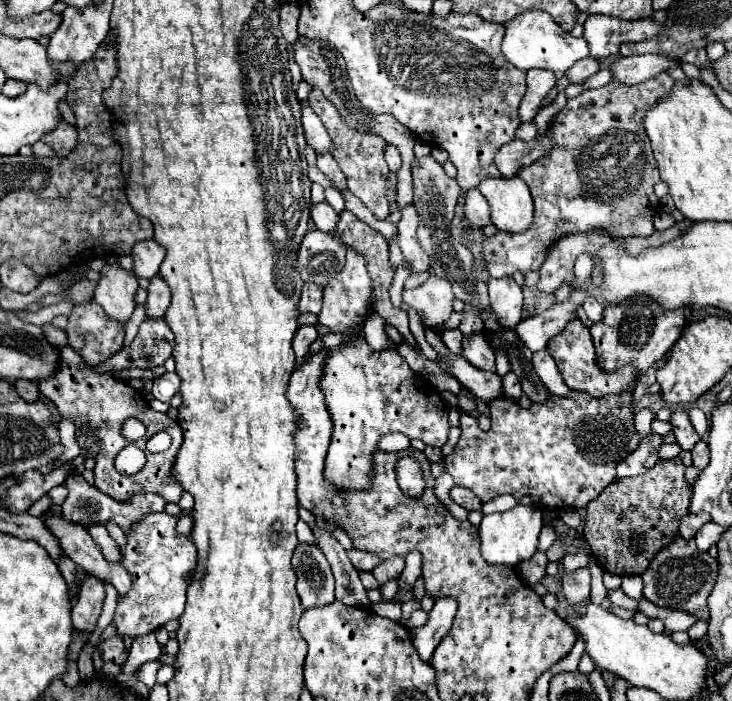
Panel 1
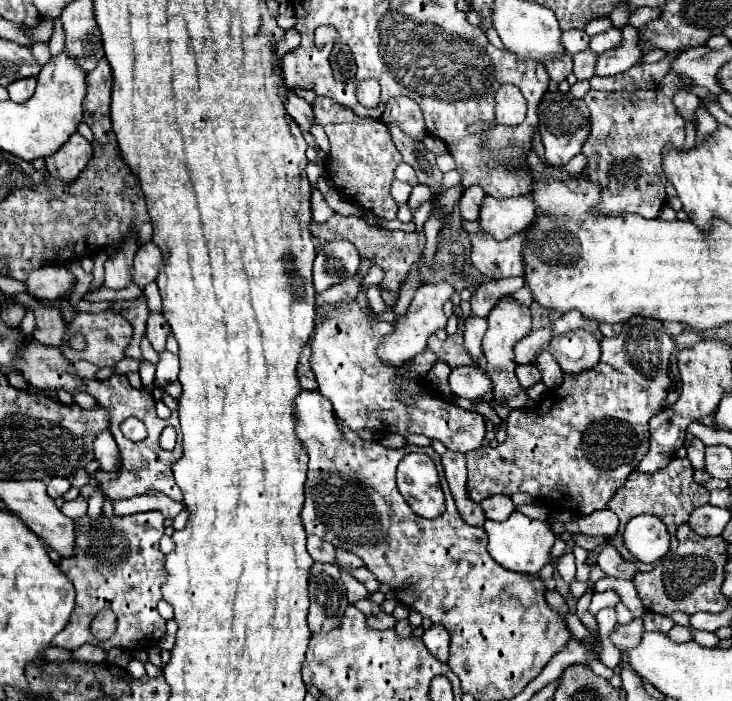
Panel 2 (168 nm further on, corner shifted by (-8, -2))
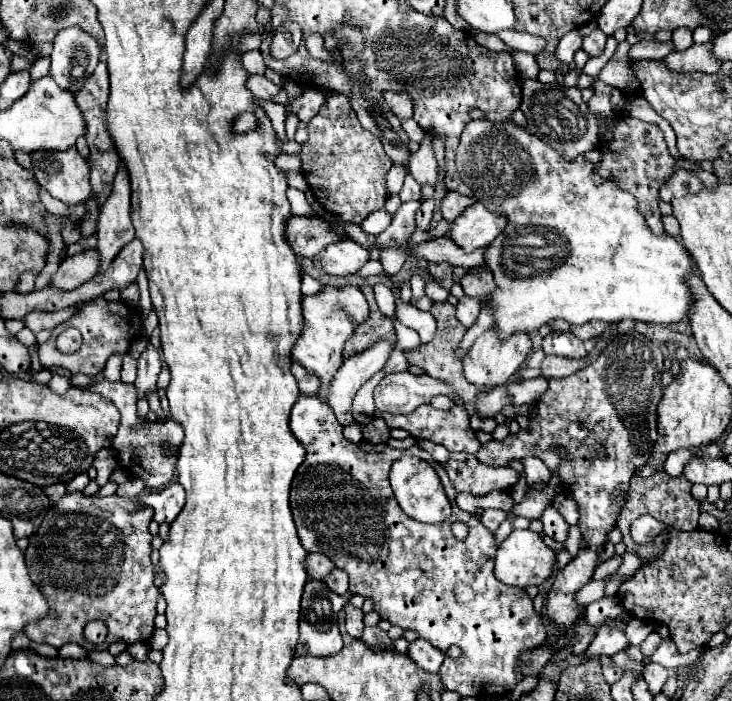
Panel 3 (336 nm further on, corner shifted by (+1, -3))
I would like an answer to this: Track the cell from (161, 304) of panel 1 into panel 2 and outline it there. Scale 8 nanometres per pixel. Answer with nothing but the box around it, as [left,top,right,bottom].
[147,313,169,353]

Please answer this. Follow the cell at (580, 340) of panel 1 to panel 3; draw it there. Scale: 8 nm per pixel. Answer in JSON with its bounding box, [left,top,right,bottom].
[544,332,586,358]

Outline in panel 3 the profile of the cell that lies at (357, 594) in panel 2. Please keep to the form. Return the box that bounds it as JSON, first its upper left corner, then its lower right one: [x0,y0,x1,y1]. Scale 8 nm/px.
[344,602,364,638]

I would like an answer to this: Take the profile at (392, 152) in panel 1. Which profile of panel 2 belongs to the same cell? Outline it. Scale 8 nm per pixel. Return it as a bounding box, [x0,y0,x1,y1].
[395,163,417,185]

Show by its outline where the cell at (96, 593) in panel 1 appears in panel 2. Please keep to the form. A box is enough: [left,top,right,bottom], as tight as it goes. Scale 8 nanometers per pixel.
[91,609,115,639]

